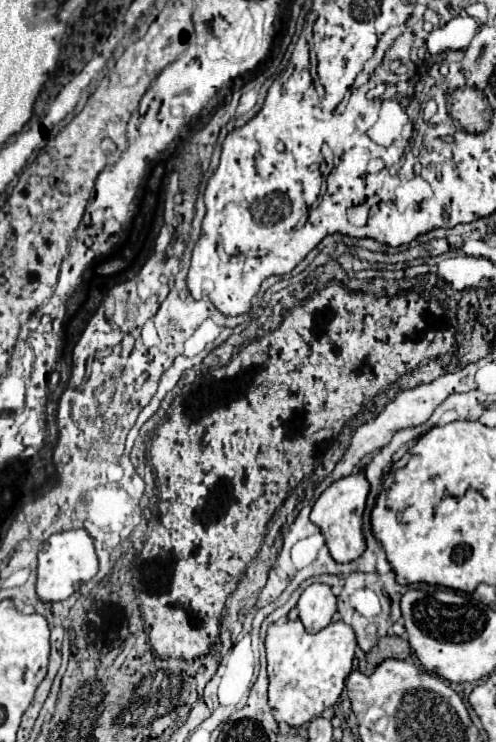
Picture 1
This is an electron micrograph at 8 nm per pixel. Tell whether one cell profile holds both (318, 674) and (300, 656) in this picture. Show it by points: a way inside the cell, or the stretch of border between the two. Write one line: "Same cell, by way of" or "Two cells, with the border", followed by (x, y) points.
Same cell, by way of (309, 668)

